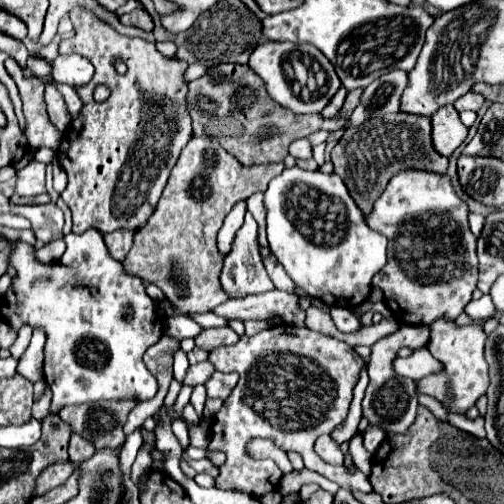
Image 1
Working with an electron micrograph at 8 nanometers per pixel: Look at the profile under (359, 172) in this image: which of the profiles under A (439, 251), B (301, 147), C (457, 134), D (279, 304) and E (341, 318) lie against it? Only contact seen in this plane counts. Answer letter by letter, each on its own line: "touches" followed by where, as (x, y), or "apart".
A: touches (397, 174)
B: apart
C: touches (432, 142)
D: apart
E: apart

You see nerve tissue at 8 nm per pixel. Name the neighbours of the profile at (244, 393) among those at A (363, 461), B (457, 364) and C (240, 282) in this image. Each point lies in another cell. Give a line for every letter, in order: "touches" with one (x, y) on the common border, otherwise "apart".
A: touches (361, 470)
B: apart
C: apart

